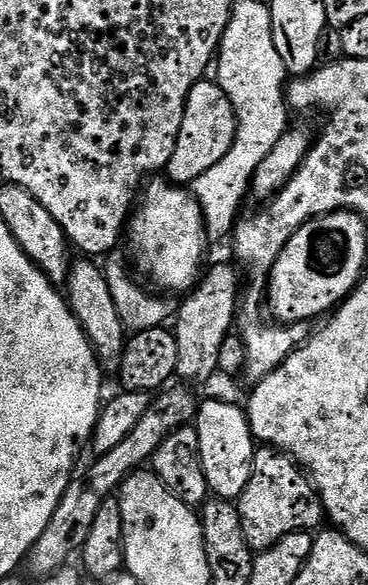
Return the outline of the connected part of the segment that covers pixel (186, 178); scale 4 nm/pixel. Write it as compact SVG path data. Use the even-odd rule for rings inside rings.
M202 79L197 81L195 87L191 87L185 100L183 127L179 127L179 143L175 143L175 155L171 155L169 160L168 180L172 181L174 185L192 186L193 181L199 179L199 175L203 175L203 171L207 171L207 167L215 167L215 163L219 163L219 159L223 159L223 155L227 155L227 151L231 151L231 143L235 139L236 130L237 120L235 119L235 111L231 107L231 99L227 99L224 91L217 86L216 80Z

